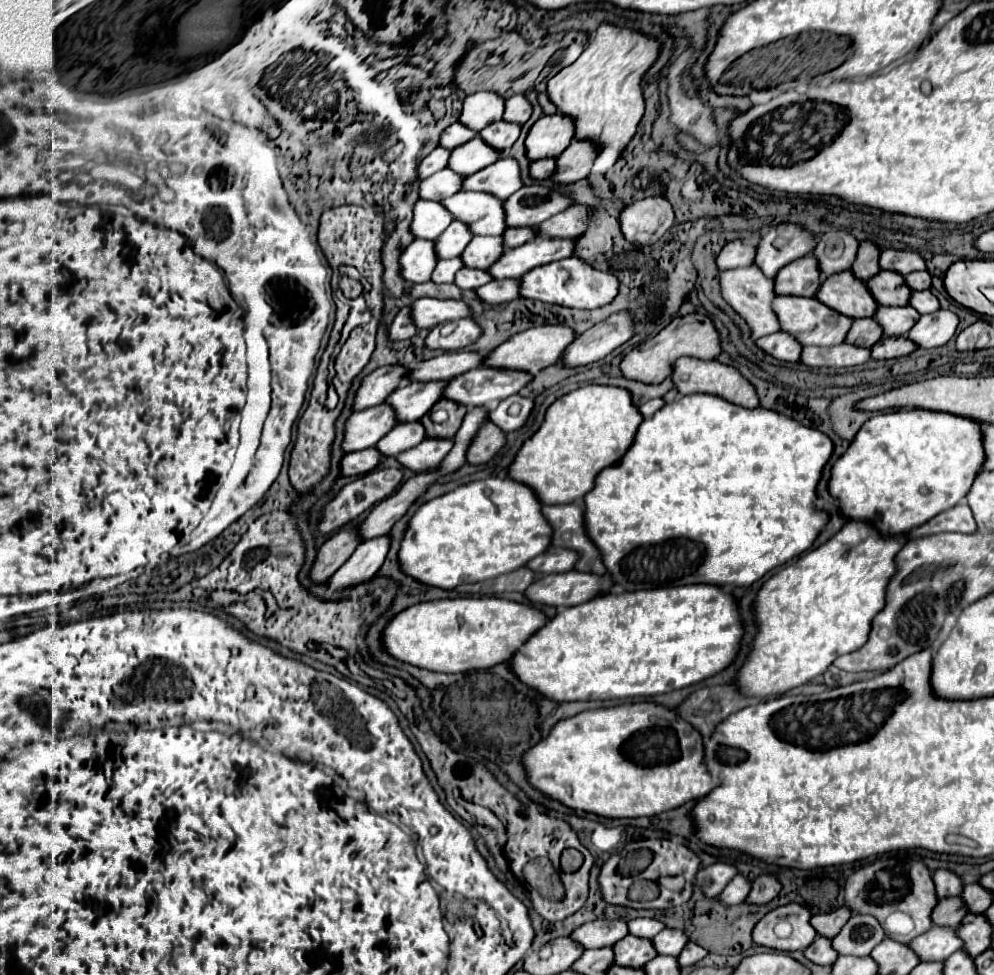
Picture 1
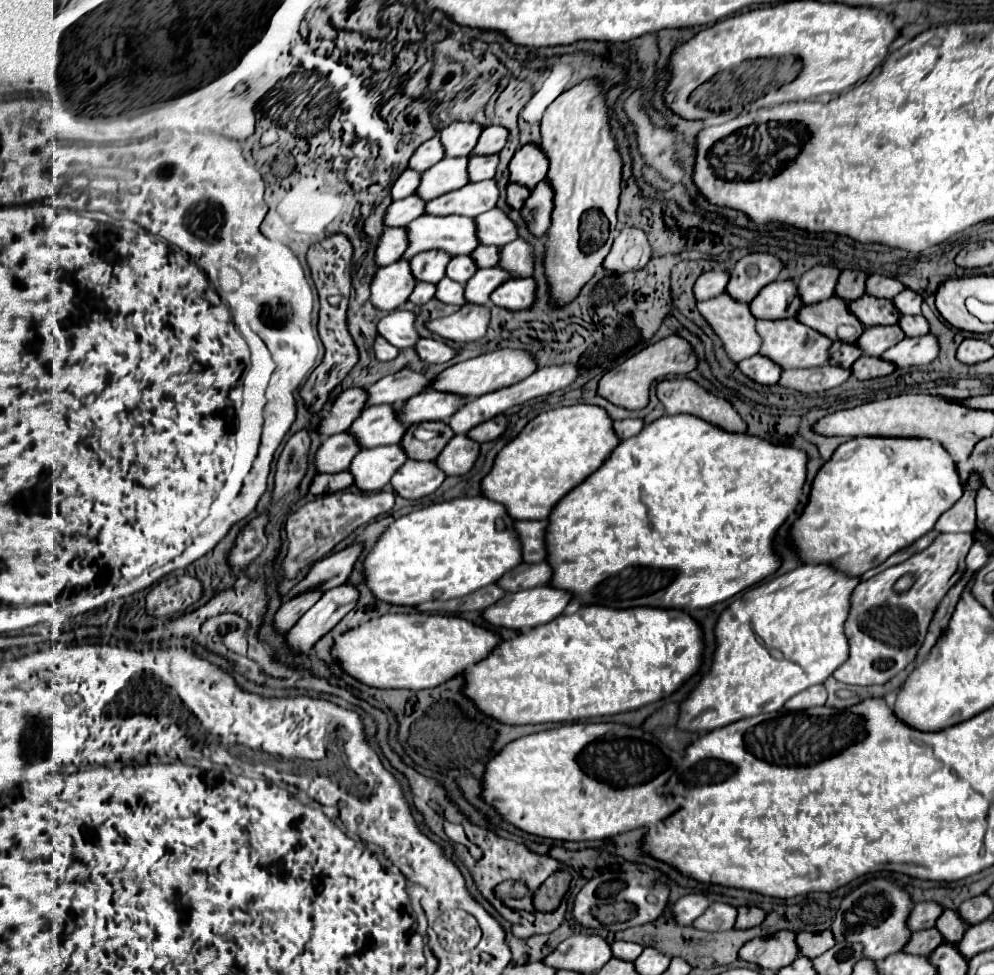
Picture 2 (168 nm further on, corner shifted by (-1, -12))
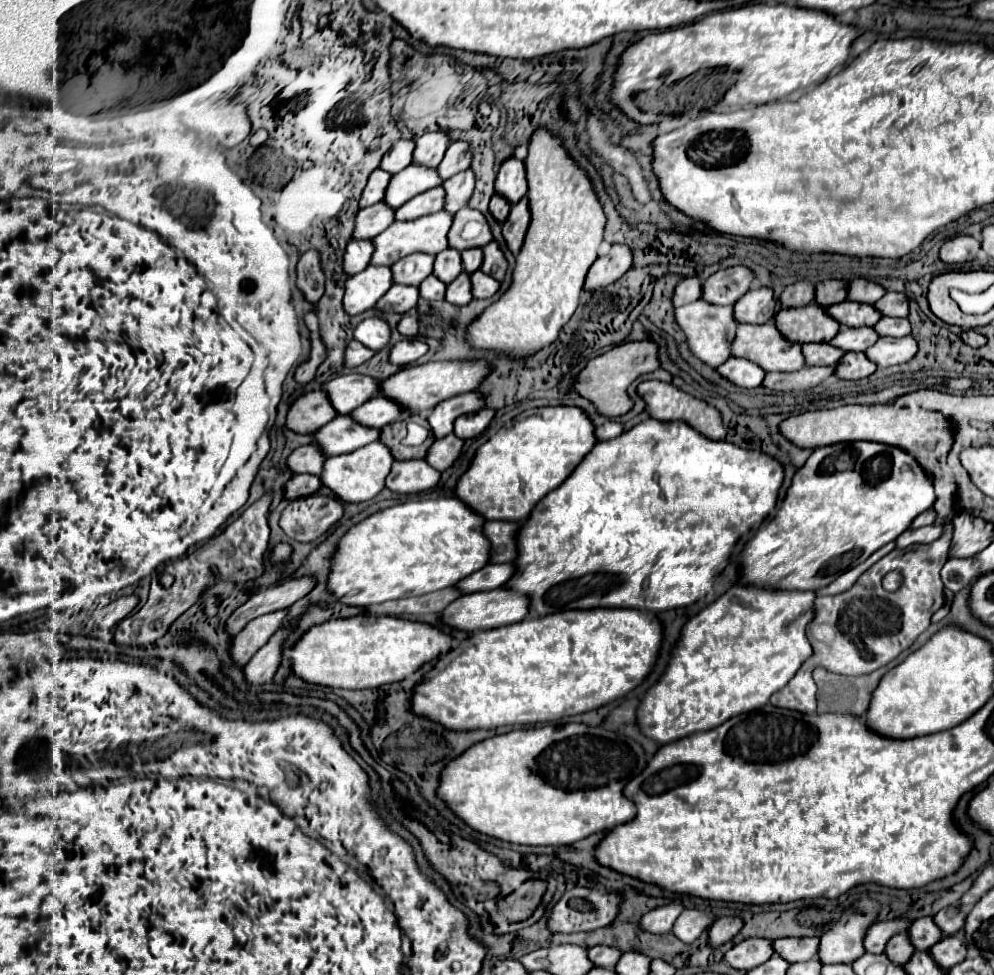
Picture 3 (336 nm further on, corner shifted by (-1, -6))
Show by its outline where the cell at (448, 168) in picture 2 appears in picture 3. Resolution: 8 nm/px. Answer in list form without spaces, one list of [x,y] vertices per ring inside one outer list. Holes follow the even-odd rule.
[[[411,164],[407,166],[407,170],[401,170],[399,174],[391,176],[383,202],[387,202],[387,206],[397,208],[403,206],[407,200],[411,200],[415,194],[425,192],[433,186],[441,186],[441,178],[437,176],[437,170]]]

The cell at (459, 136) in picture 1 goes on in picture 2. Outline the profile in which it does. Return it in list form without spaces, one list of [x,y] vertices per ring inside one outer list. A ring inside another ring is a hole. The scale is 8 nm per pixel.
[[[435,136],[435,138],[423,142],[423,144],[415,150],[415,154],[413,154],[411,160],[409,160],[409,168],[417,170],[417,172],[425,172],[427,168],[431,168],[431,164],[437,164],[437,162],[443,160],[443,158],[445,158],[445,156],[443,156],[443,144],[441,144],[441,140]]]

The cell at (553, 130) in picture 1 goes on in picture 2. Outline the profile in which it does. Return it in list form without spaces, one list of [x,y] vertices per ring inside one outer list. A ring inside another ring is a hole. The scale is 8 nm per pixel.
[[[539,144],[521,146],[509,164],[509,172],[511,172],[511,182],[523,184],[527,188],[535,188],[537,182],[545,180],[547,158],[543,156],[543,152],[539,152]]]

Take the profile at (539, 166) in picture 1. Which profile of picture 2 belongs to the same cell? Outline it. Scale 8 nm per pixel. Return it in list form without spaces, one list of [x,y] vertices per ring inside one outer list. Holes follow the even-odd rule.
[[[509,184],[507,186],[507,202],[513,208],[521,208],[529,194],[531,194],[531,188],[527,188],[527,186],[521,186],[521,184]]]

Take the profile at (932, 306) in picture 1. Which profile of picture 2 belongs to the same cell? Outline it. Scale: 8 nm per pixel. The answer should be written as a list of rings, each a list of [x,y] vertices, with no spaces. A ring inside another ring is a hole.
[[[919,314],[919,316],[901,316],[899,326],[903,328],[903,332],[907,336],[923,336],[923,334],[929,332],[929,324],[927,324],[927,318],[923,314]]]

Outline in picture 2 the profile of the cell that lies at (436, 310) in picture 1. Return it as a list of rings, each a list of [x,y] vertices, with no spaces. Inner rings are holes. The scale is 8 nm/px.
[[[395,310],[395,312],[387,314],[385,318],[381,318],[381,322],[377,324],[377,330],[393,346],[409,348],[409,346],[415,346],[421,338],[417,328],[415,328],[415,322],[417,322],[415,312]]]

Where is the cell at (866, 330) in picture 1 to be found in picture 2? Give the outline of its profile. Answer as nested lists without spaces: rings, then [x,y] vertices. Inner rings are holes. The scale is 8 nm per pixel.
[[[835,340],[829,352],[829,362],[839,364],[843,368],[851,368],[855,360],[859,360],[861,356],[863,356],[863,350],[857,344],[843,344],[841,340]]]

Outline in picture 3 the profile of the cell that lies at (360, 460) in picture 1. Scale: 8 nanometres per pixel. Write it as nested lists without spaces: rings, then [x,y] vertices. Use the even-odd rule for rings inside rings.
[[[295,474],[291,480],[285,484],[285,498],[287,500],[297,500],[315,494],[321,488],[319,476],[309,476],[309,474]]]

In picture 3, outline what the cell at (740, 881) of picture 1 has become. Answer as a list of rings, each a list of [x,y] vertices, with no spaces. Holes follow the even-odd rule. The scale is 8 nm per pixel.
[[[683,910],[681,916],[675,920],[675,926],[673,926],[673,934],[685,942],[685,944],[691,944],[695,938],[699,938],[701,932],[705,932],[711,924],[713,924],[713,916],[707,914],[707,912],[701,912],[701,910]]]

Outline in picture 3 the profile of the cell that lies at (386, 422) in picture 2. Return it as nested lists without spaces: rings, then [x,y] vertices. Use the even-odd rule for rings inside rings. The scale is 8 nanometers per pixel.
[[[337,416],[335,420],[327,422],[323,430],[317,430],[313,438],[315,438],[315,444],[329,458],[329,456],[353,452],[369,442],[379,440],[379,432],[373,428],[365,428],[347,416]]]

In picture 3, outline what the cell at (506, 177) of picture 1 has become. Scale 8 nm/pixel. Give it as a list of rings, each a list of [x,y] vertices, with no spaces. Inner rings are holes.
[[[441,186],[425,190],[415,198],[411,198],[409,202],[405,202],[405,206],[399,206],[395,210],[395,220],[407,222],[407,220],[415,220],[433,212],[439,212],[443,208],[443,200],[445,200],[445,192]]]

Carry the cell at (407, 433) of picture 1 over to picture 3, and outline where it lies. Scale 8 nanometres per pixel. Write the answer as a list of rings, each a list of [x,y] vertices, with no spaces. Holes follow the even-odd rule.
[[[371,442],[371,444],[367,444],[355,452],[327,458],[327,462],[323,464],[321,482],[341,502],[355,502],[355,504],[367,502],[367,500],[375,498],[385,488],[385,478],[391,470],[391,464],[393,464],[393,456],[387,450],[387,446],[383,446],[381,442]]]

